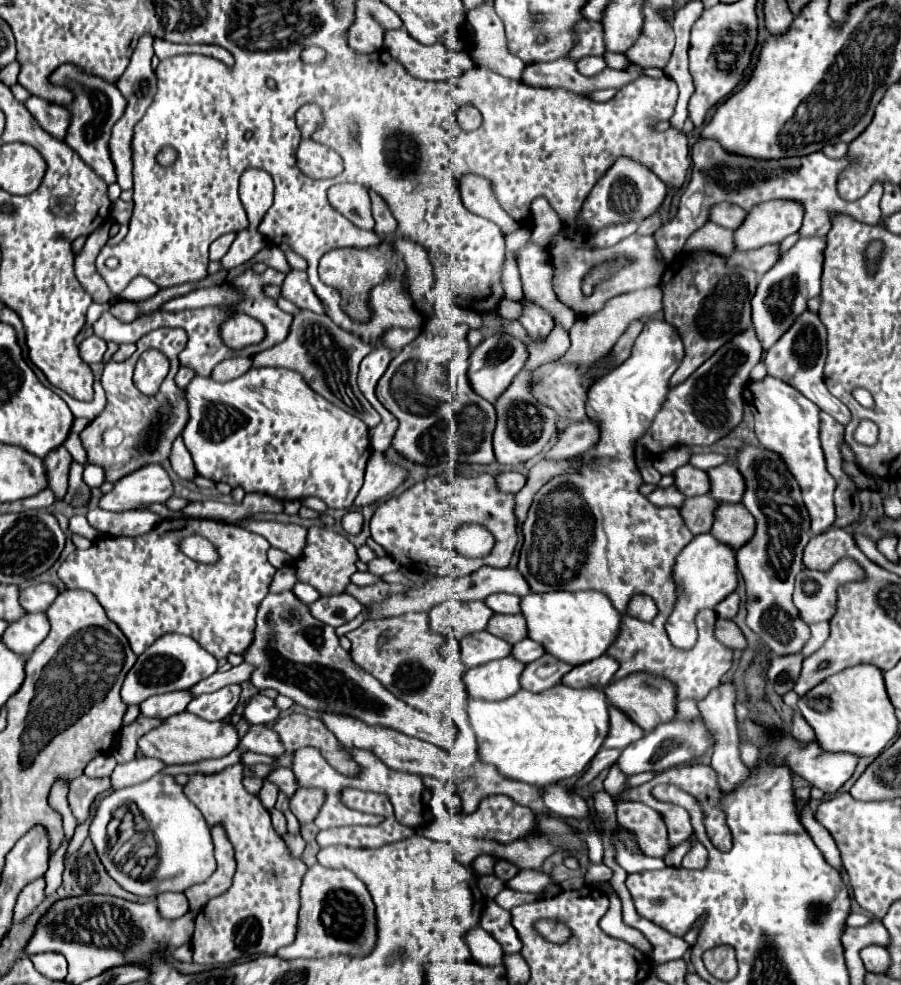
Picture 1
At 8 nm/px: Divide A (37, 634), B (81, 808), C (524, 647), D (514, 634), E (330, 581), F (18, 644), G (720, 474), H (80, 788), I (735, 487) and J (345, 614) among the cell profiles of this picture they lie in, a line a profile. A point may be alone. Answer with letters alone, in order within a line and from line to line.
A F
B H
C
D
E
G I
J

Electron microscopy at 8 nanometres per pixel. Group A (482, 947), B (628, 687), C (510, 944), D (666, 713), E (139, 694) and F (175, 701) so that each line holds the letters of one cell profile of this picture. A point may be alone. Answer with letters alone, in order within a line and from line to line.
A
B D
C
E
F

